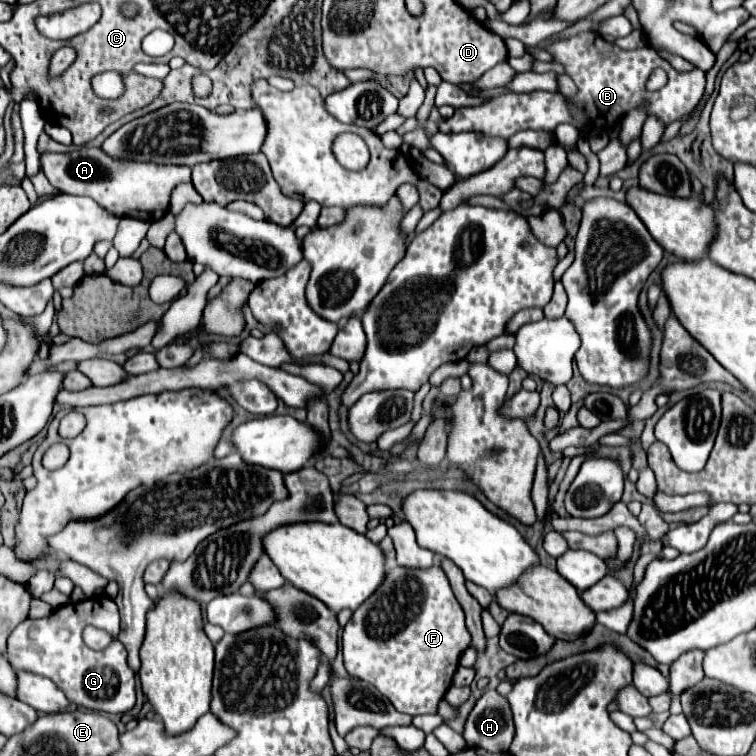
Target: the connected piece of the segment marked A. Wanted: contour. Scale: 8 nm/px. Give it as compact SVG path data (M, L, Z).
M81 146L67 154L41 154L41 170L45 172L51 186L65 194L89 196L99 202L105 210L117 212L119 218L129 216L145 222L155 222L169 210L169 198L177 184L191 182L189 166L159 166L149 162L117 162L109 160L101 148Z

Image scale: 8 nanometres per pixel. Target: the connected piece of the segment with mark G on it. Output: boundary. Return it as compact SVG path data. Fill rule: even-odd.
M101 594L77 604L57 608L51 616L41 620L27 618L9 636L7 660L15 670L29 670L49 678L69 702L111 714L125 714L135 706L135 674L127 664L127 650L117 640L119 610L117 604ZM85 626L95 626L111 634L111 644L103 652L91 650L81 634Z

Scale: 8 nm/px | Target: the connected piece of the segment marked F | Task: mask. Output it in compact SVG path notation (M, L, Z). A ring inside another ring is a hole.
M441 566L431 568L389 568L381 586L353 612L351 622L343 628L343 658L351 676L373 684L397 712L419 716L435 714L439 700L451 686L461 654L469 648L471 636L465 628L465 614L451 592L449 580Z

